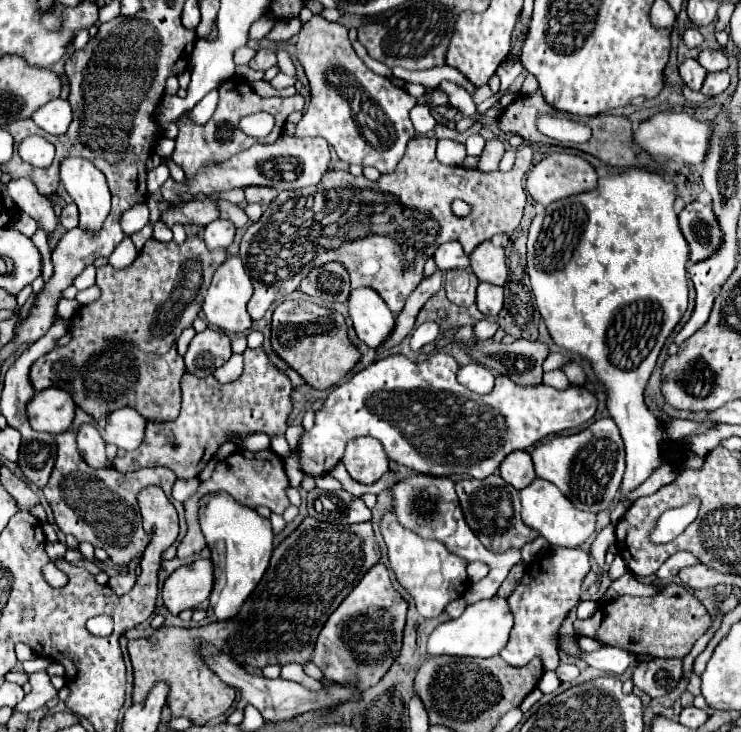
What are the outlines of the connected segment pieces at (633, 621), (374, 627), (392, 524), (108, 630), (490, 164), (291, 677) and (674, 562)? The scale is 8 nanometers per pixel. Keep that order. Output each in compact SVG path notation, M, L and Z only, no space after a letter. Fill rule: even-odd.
M666 585L656 597L620 597L600 605L590 619L578 621L578 631L588 633L602 645L616 645L634 655L682 659L710 625L710 613L686 587Z
M382 563L374 565L324 623L316 639L312 663L320 667L326 681L358 681L362 691L376 685L400 653L406 611L408 603L392 587L388 569Z
M386 511L382 515L380 533L386 541L390 567L396 575L396 581L414 599L414 605L422 617L438 617L450 601L464 595L468 585L468 575L466 575L468 561L464 557L454 555L452 551L448 551L444 543L436 539L422 539L414 531L402 527L394 511Z
M100 615L90 618L86 623L86 627L93 635L105 637L113 632L114 622L111 617Z
M498 139L486 141L486 147L484 147L484 151L480 153L480 159L478 159L476 169L482 171L482 173L492 173L492 171L496 171L496 169L498 169L498 161L500 161L502 155L504 155L504 145L502 145L502 141L498 141Z
M286 663L280 671L280 677L282 679L288 679L288 681L298 681L300 685L308 687L308 689L322 689L322 683L308 677L304 671L302 671L302 665L300 663Z
M678 551L678 553L674 553L670 559L666 559L666 561L662 563L662 567L656 571L656 577L658 577L658 579L672 577L672 575L678 575L680 569L690 567L690 565L698 565L698 563L700 563L698 557L694 557L692 553L688 553L688 551Z

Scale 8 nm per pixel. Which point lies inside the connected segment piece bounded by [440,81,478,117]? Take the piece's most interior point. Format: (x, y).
(459, 97)

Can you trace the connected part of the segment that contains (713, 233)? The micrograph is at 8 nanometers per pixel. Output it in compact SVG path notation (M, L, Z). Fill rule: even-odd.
M698 201L688 203L680 211L680 229L690 247L690 261L700 263L722 245L722 229L710 205L702 205Z

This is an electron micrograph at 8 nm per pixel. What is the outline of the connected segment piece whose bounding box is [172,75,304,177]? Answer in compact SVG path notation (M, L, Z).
M234 75L228 81L224 81L218 91L218 107L208 123L196 125L186 115L182 115L176 121L178 137L176 137L176 149L172 153L172 161L184 169L186 177L192 177L192 173L196 173L196 169L200 169L200 165L204 165L208 161L224 161L224 157L232 157L234 153L242 151L244 147L252 147L254 143L262 141L262 139L248 137L238 129L240 117L250 115L250 113L258 113L258 111L266 111L276 119L276 125L274 125L270 135L282 135L282 127L284 127L286 117L294 111L302 111L302 107L304 107L304 97L298 93L294 97L288 97L288 99L282 99L282 97L270 97L270 101L262 99L260 95L256 95L252 91L250 85L244 83L244 79L240 75Z

